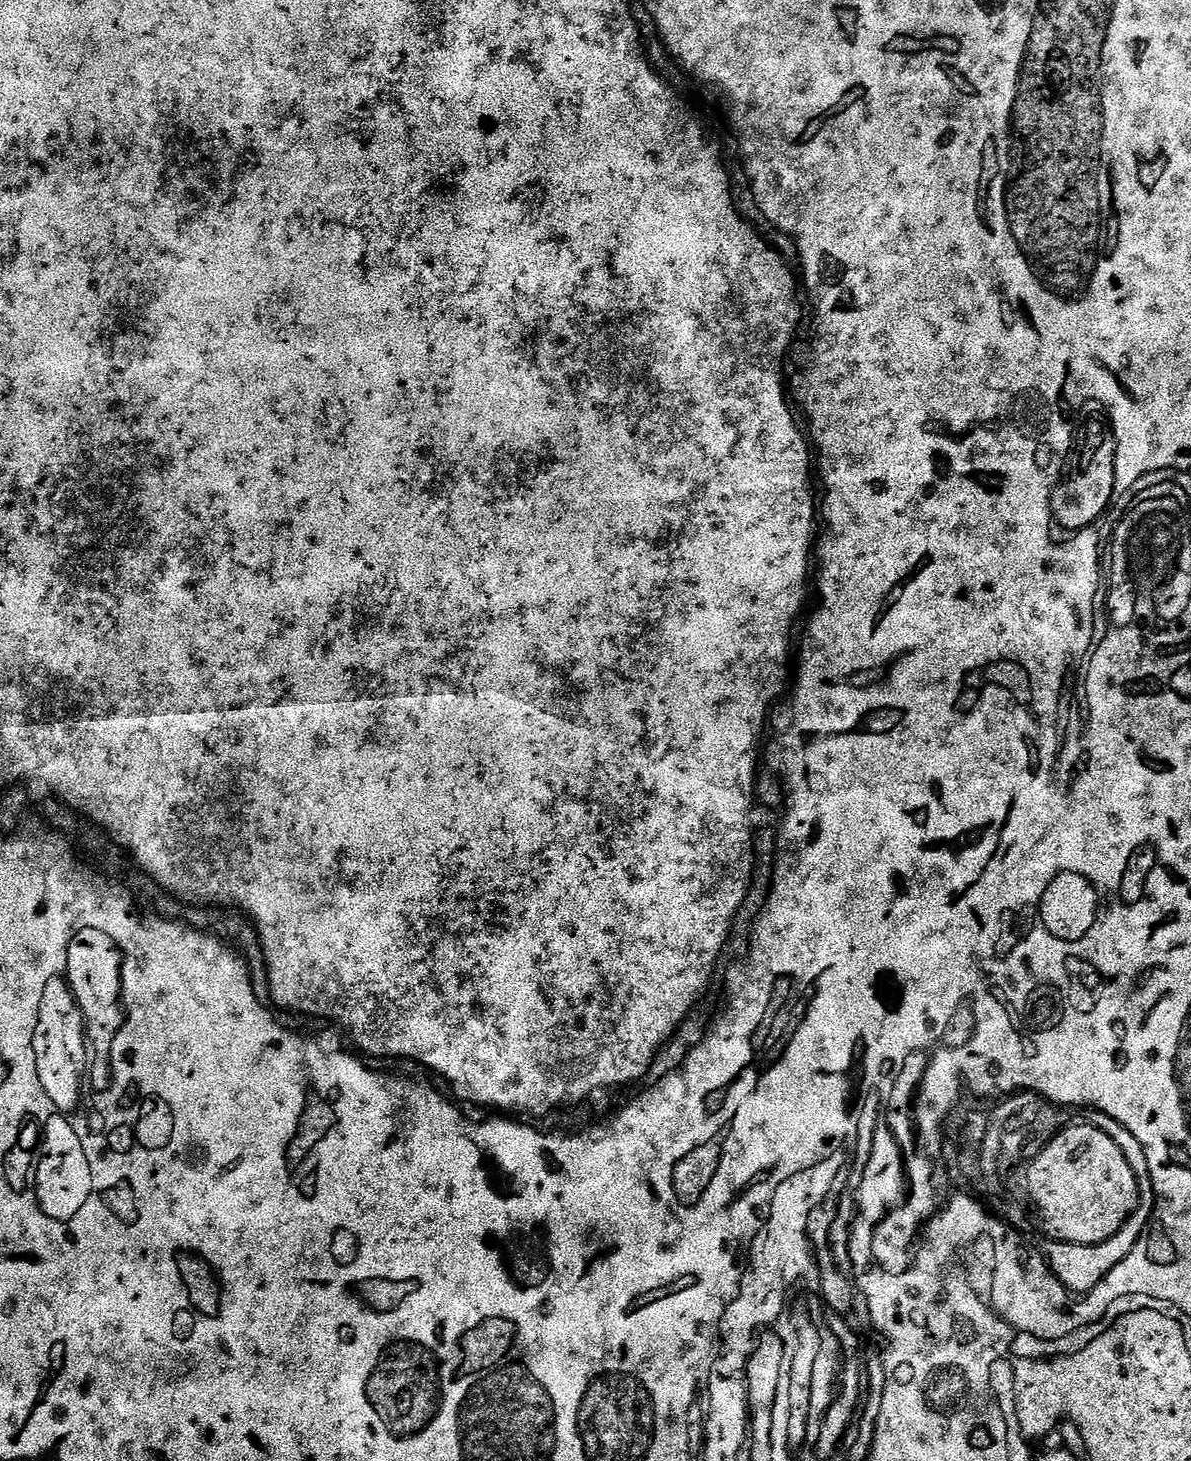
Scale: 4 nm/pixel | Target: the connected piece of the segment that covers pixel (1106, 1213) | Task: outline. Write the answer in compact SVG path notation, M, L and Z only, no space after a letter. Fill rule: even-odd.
M1080 1122L1060 1131L1034 1158L1032 1194L1036 1195L1035 1211L1044 1215L1056 1236L1101 1244L1130 1218L1136 1184L1132 1184L1132 1172L1112 1140L1104 1140L1098 1129Z

